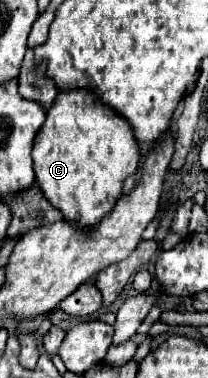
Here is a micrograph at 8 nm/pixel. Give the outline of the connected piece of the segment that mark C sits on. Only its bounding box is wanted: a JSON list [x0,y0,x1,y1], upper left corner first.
[34,89,140,233]

